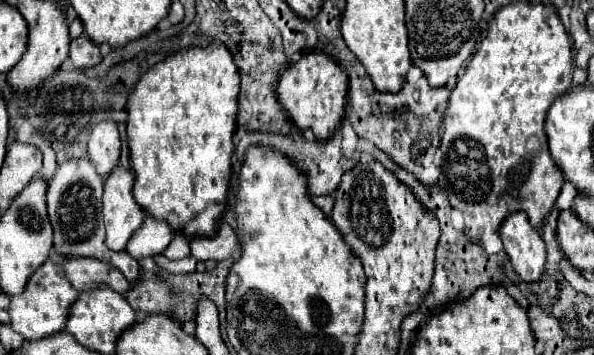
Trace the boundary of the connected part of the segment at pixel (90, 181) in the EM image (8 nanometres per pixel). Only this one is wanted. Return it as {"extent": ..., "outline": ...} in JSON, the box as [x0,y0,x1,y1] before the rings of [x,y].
{"extent":[47,158,139,282],"outline":[[[73,158],[59,166],[53,180],[47,186],[47,212],[53,224],[53,252],[57,256],[79,258],[89,256],[103,260],[117,268],[129,282],[139,278],[139,262],[127,252],[113,252],[105,246],[105,226],[101,216],[101,196],[103,196],[103,178],[97,174],[95,166],[87,158]]]}

